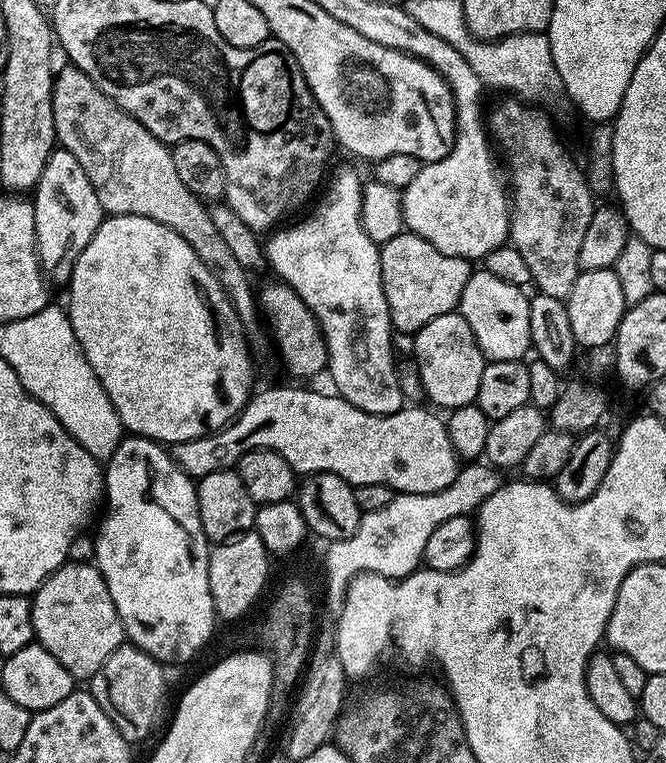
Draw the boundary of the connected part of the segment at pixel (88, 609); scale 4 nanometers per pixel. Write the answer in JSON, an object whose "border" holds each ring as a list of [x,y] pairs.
{"border":[[[95,563],[63,564],[54,574],[50,574],[50,578],[42,582],[42,586],[37,588],[31,597],[31,601],[35,643],[43,646],[50,654],[54,654],[54,658],[58,658],[62,666],[66,666],[73,681],[91,681],[92,675],[102,666],[102,662],[106,662],[106,658],[110,658],[110,654],[114,654],[114,650],[118,650],[118,646],[125,643],[126,637],[120,615]]]}

